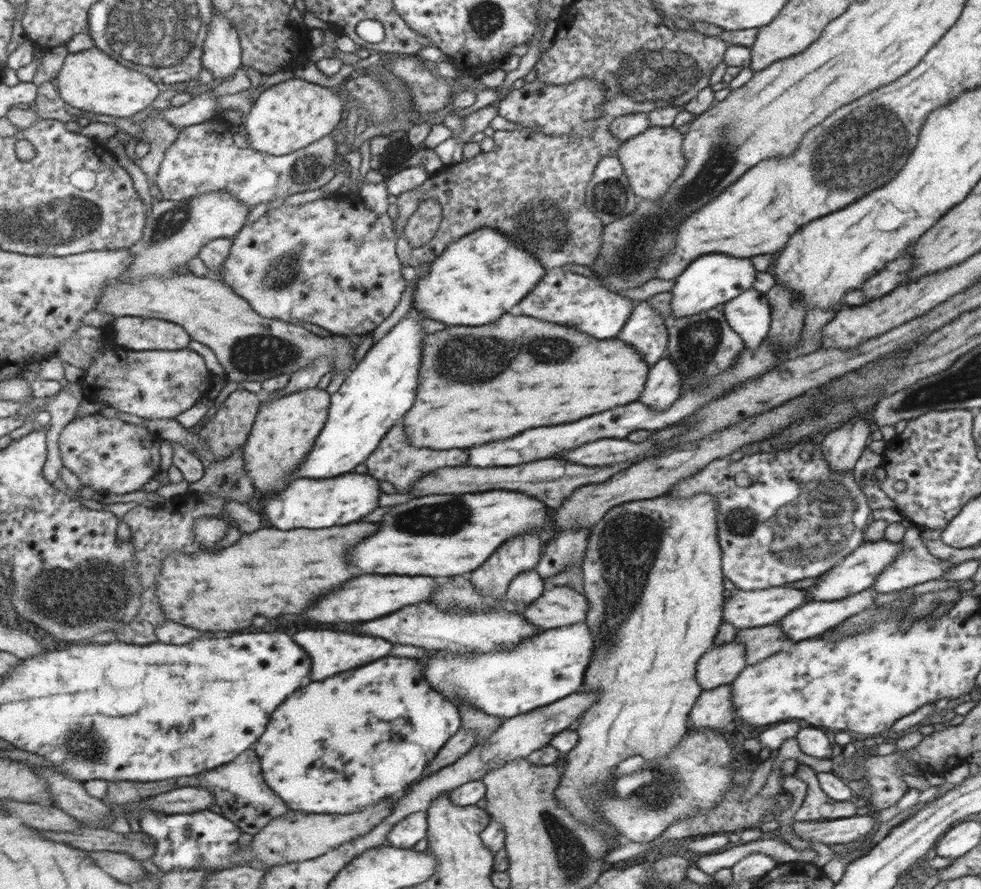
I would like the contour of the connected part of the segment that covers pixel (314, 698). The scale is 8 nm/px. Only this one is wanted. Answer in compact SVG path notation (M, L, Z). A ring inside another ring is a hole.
M393 656L375 660L375 664L367 664L367 668L343 672L331 680L313 682L290 695L274 714L275 720L271 720L269 728L253 748L260 756L267 785L291 809L312 815L350 815L406 790L420 780L429 760L462 725L461 714L455 705L426 681L423 665L415 659ZM347 764L351 764L351 768L347 768L351 774L343 772Z

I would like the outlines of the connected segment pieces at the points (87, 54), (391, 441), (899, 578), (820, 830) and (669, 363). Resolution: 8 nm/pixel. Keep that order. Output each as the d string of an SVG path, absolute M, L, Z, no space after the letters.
M97 47L70 53L57 77L59 95L65 103L86 112L117 118L136 118L150 111L161 92L146 73L123 65Z
M401 422L395 424L386 432L385 438L378 445L378 449L373 452L365 463L367 472L371 476L375 476L375 480L385 480L385 482L393 484L397 488L397 492L401 490L399 494L405 494L413 486L409 482L417 482L421 476L425 476L425 474L429 474L429 472L433 472L437 468L443 468L443 466L463 466L467 462L467 450L461 450L461 448L451 448L451 450L415 448L415 446L405 442L405 436Z
M915 526L903 529L902 551L885 567L873 584L875 592L893 592L911 588L927 580L941 578L954 564L933 557L922 545Z
M876 814L853 815L835 820L794 821L792 832L804 841L820 842L838 848L839 845L869 834L878 824Z
M665 355L649 367L651 380L647 380L647 390L639 396L639 402L656 411L665 411L679 399L682 376L674 361Z

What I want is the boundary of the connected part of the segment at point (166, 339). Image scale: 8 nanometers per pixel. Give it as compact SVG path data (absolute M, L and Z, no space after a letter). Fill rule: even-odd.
M122 316L113 322L114 342L135 351L178 351L189 346L192 336L180 324L168 320Z

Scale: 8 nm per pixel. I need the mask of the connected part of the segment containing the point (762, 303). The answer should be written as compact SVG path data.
M750 288L724 303L720 309L728 325L741 337L745 348L756 349L766 338L771 312L763 294Z

